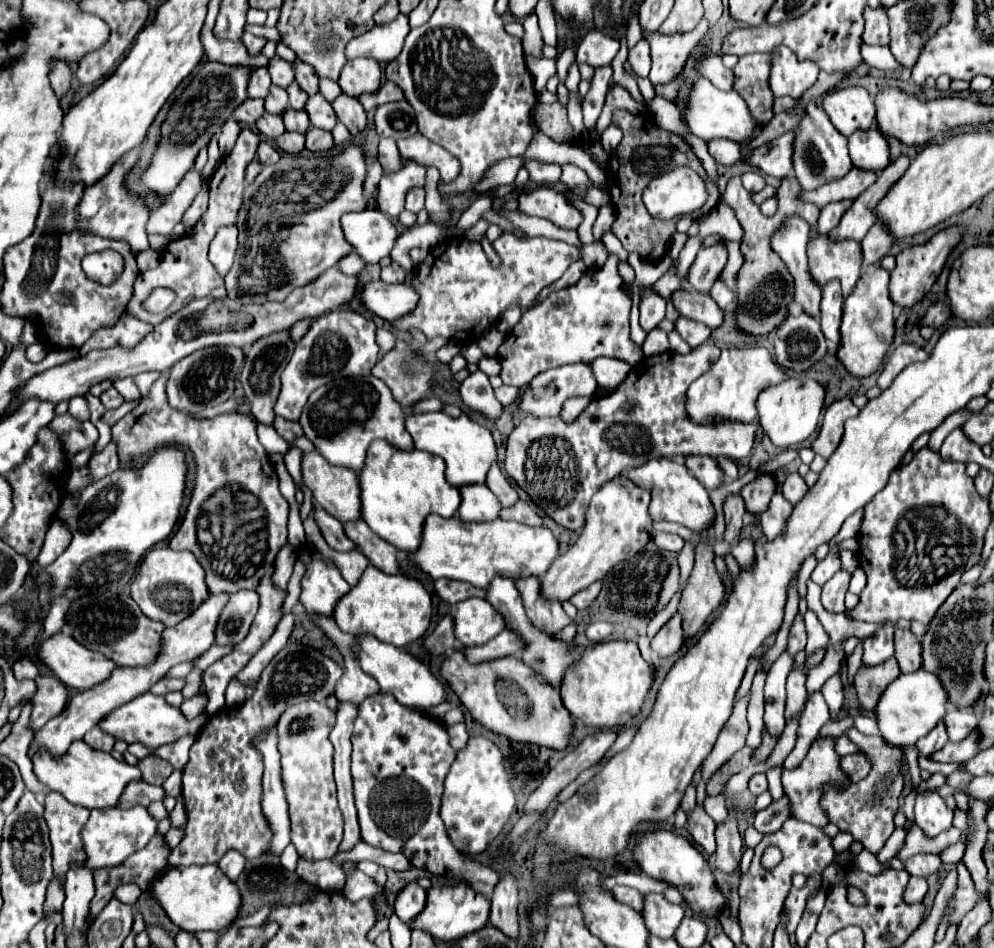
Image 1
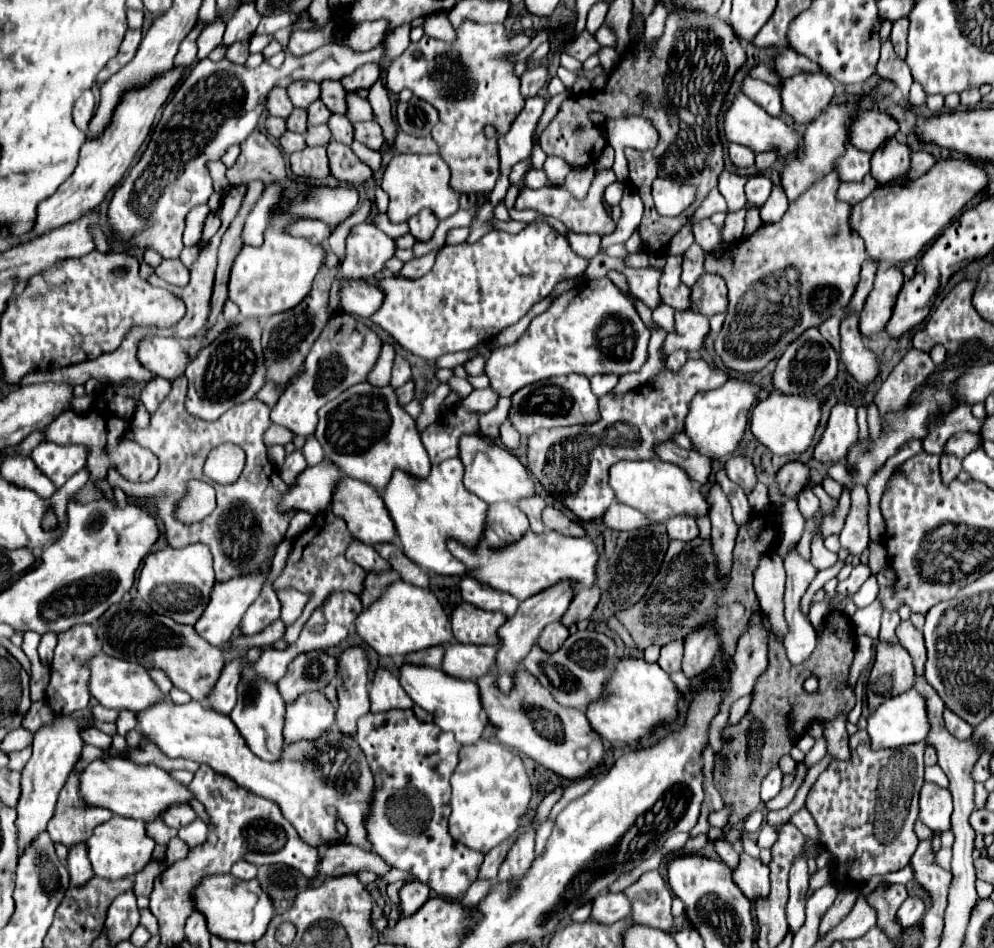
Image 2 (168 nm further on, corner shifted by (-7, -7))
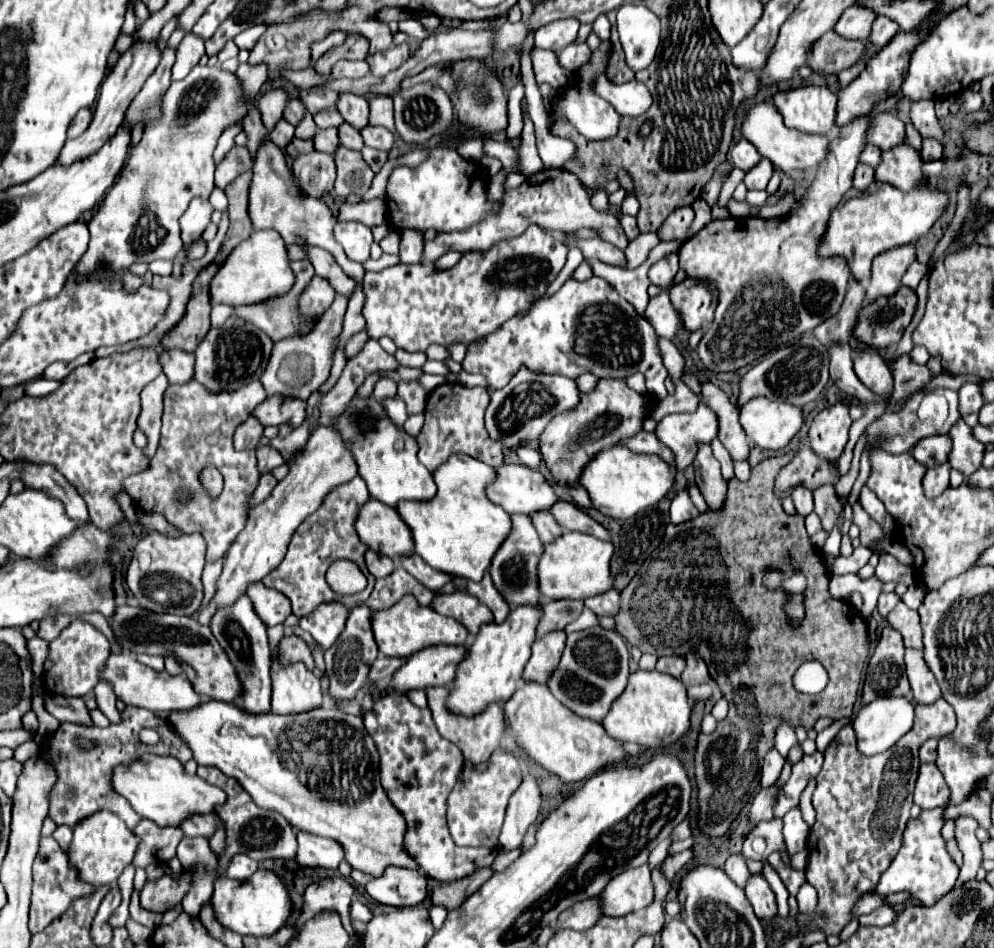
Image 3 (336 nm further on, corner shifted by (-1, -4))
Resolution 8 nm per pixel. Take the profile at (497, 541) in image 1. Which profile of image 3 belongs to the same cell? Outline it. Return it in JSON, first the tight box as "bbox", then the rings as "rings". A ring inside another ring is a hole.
{"bbox":[538,531,614,599],"rings":[[[564,531],[552,543],[544,543],[538,561],[538,589],[546,599],[588,599],[612,587],[610,557],[614,547],[610,541],[600,541],[586,533]]]}

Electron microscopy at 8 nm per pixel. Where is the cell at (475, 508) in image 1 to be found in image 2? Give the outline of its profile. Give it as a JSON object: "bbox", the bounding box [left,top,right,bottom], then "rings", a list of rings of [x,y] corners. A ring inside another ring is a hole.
{"bbox":[484,502,528,550],"rings":[[[498,502],[488,508],[484,542],[488,548],[500,550],[512,542],[518,542],[528,532],[528,528],[528,518],[518,506],[510,502]]]}

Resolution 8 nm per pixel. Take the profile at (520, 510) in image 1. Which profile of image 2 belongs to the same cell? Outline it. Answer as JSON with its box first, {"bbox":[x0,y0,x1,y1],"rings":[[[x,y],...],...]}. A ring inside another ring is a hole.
{"bbox":[542,506,586,536],"rings":[[[548,506],[544,510],[544,516],[542,516],[544,524],[550,528],[550,530],[556,530],[556,532],[562,532],[566,536],[586,536],[586,528],[580,520],[572,520],[570,516],[566,516],[562,510],[554,508],[554,506]]]}

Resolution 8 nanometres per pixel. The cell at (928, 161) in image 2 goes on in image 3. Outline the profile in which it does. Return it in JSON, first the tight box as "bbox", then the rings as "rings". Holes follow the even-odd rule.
{"bbox":[920,139,942,161],"rings":[[[924,139],[920,149],[922,161],[936,161],[942,157],[942,145],[936,139]]]}

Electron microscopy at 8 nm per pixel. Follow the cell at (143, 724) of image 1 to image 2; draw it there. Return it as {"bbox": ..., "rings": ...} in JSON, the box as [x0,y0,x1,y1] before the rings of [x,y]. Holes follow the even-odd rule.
{"bbox":[138,702,374,850],"rings":[[[158,702],[156,706],[138,712],[138,722],[138,732],[156,742],[166,756],[206,764],[252,794],[276,802],[284,818],[290,820],[310,846],[324,850],[326,844],[336,842],[336,838],[340,838],[336,822],[340,820],[346,826],[344,842],[372,850],[364,822],[372,804],[374,778],[354,736],[330,730],[320,738],[320,742],[294,742],[292,746],[284,746],[276,762],[266,762],[248,748],[236,730],[236,724],[226,714],[220,714],[200,702]],[[328,808],[334,808],[336,814],[330,814]]]}

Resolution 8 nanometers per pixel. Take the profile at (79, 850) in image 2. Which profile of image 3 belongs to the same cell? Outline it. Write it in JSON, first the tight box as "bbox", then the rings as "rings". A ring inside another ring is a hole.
{"bbox":[52,827,72,853],"rings":[[[58,827],[52,837],[58,841],[58,845],[62,847],[62,851],[68,853],[68,849],[72,845],[72,829],[70,827]]]}

